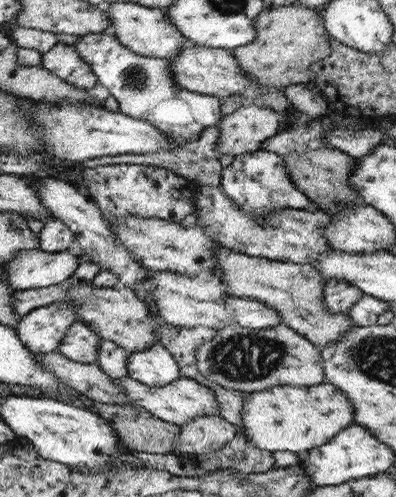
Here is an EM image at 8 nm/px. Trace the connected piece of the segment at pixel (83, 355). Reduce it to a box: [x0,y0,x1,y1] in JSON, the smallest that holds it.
[58,322,101,364]

